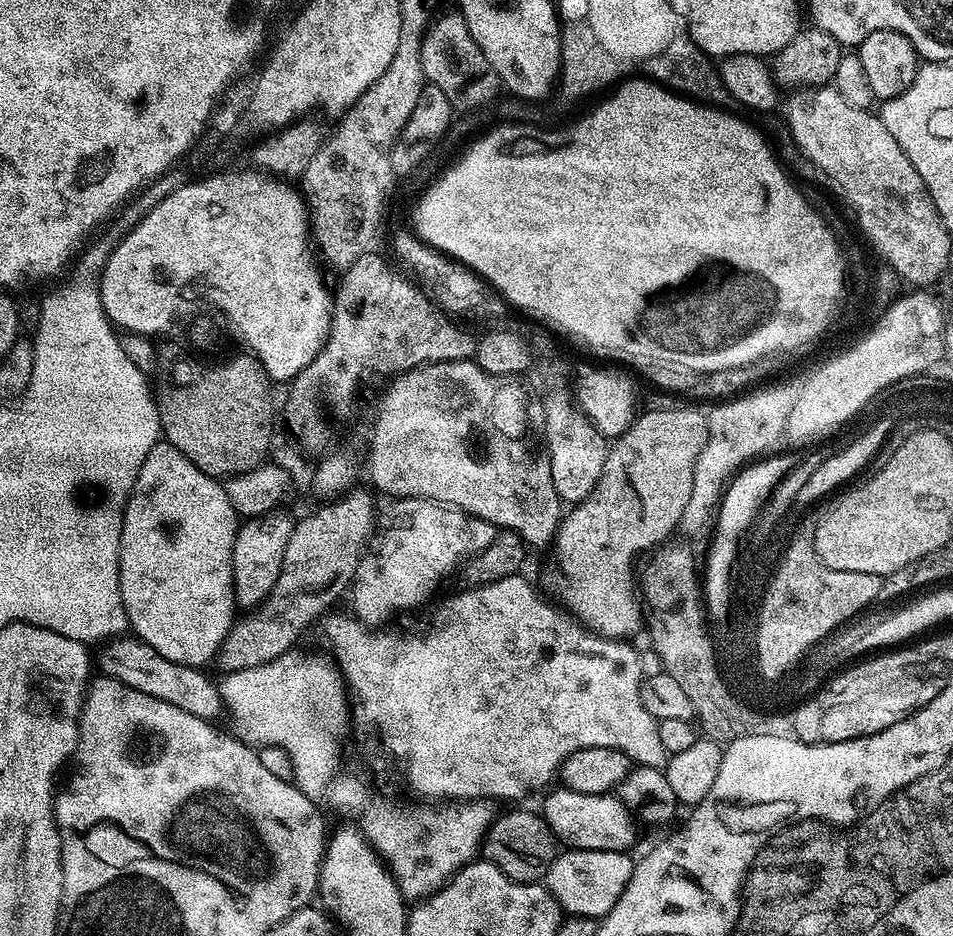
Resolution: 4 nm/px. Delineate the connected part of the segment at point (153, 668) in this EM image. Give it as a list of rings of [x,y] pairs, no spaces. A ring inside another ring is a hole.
[[[139,638],[128,639],[114,640],[105,647],[108,649],[101,654],[100,660],[98,656],[98,668],[103,675],[126,682],[126,686],[134,686],[134,690],[150,694],[150,698],[170,702],[170,706],[178,706],[178,710],[186,710],[186,714],[194,714],[194,718],[215,721],[215,716],[222,712],[220,689],[217,681],[207,676],[207,671],[170,662],[170,658],[162,658],[158,650],[142,643]]]

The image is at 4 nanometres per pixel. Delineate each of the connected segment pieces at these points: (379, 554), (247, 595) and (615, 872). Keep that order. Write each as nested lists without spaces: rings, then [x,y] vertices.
[[[396,498],[391,501],[392,504],[388,509],[381,511],[378,516],[378,524],[382,529],[385,528],[385,532],[375,537],[369,543],[364,557],[358,562],[358,570],[356,571],[356,576],[352,579],[350,585],[350,596],[352,592],[352,608],[351,611],[355,613],[359,619],[365,622],[376,622],[372,620],[380,620],[383,616],[388,616],[391,612],[396,612],[399,608],[412,608],[415,604],[420,604],[423,600],[428,600],[432,596],[432,591],[435,590],[436,586],[439,584],[440,579],[443,576],[451,577],[453,573],[457,571],[458,565],[465,558],[473,556],[476,552],[482,551],[486,546],[490,546],[490,542],[494,542],[496,533],[498,531],[496,525],[486,522],[482,518],[477,516],[471,516],[468,512],[463,512],[461,508],[451,508],[449,504],[439,504],[437,500],[414,500],[411,498]]]
[[[277,510],[245,519],[237,527],[232,551],[232,585],[241,609],[258,609],[274,590],[274,582],[278,582],[278,574],[282,574],[282,558],[286,554],[286,542],[290,542],[293,523],[293,517]]]
[[[569,848],[561,851],[550,862],[550,870],[543,878],[543,885],[569,916],[594,916],[603,918],[622,898],[622,890],[630,882],[634,860],[628,852],[582,850]]]

